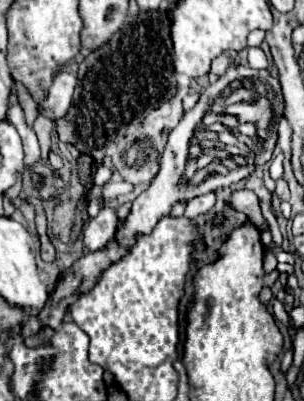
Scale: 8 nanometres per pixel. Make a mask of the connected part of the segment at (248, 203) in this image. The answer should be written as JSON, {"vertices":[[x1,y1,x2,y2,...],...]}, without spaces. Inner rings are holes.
{"vertices":[[237,190,233,192,231,196,231,202,229,202,231,208,243,212,249,216,249,220,259,228,259,230,267,230,267,222,261,214,261,204,259,204,259,198,251,192,251,190]]}

